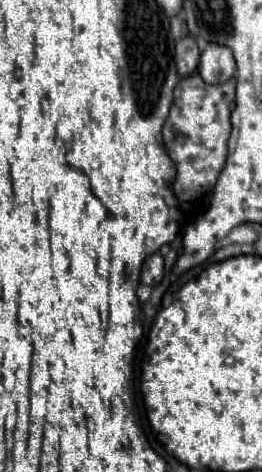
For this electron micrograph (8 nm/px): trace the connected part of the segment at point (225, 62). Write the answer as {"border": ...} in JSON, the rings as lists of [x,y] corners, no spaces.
{"border":[[[207,43],[199,59],[199,75],[207,83],[229,81],[235,75],[235,57],[229,47],[219,43]]]}

